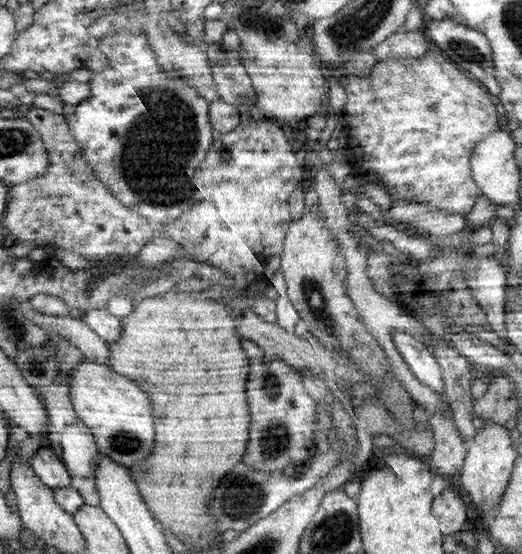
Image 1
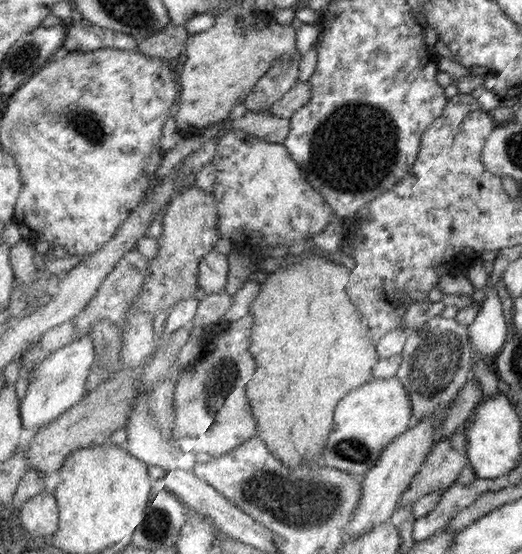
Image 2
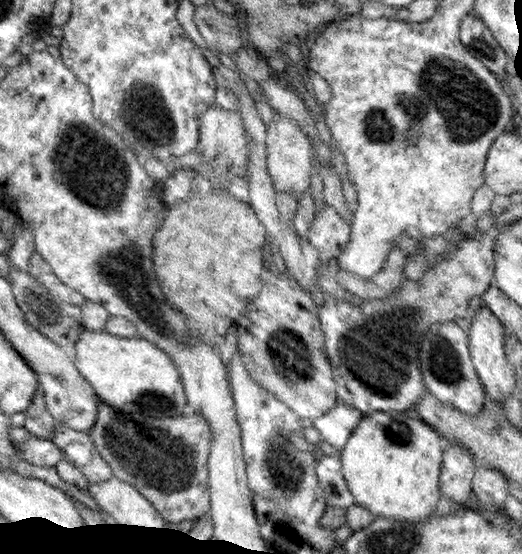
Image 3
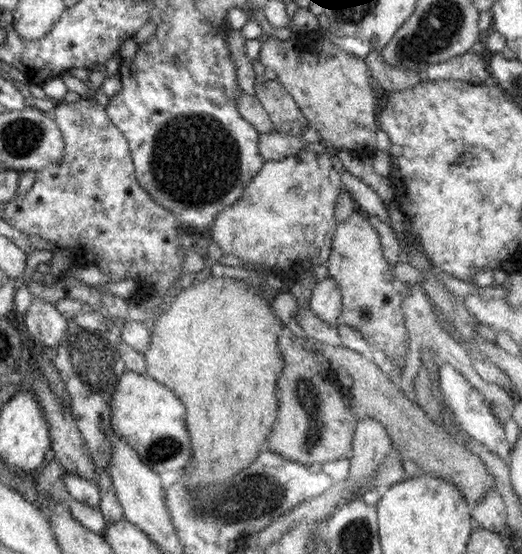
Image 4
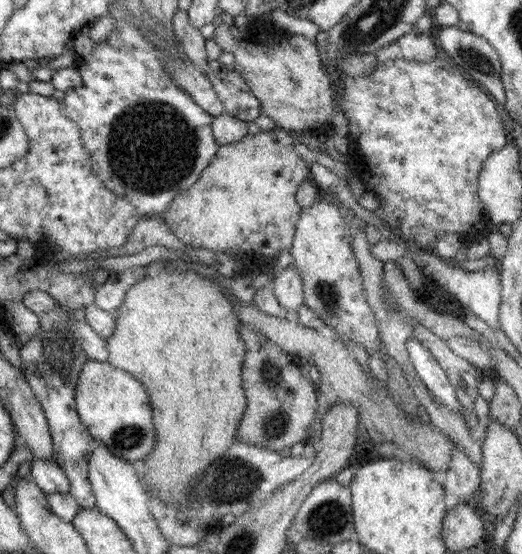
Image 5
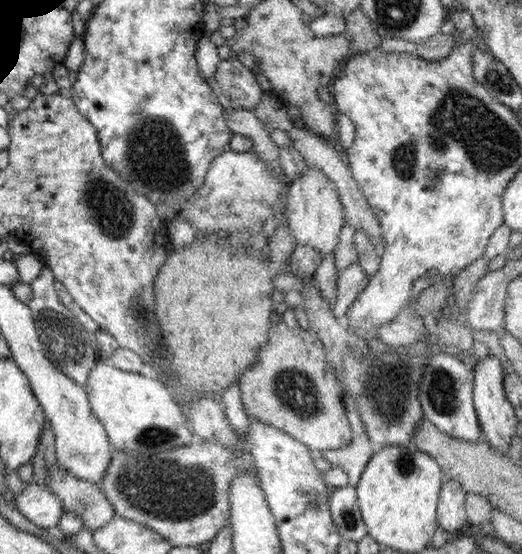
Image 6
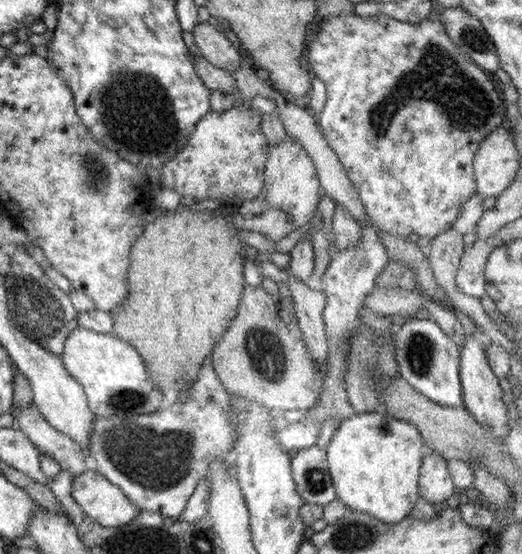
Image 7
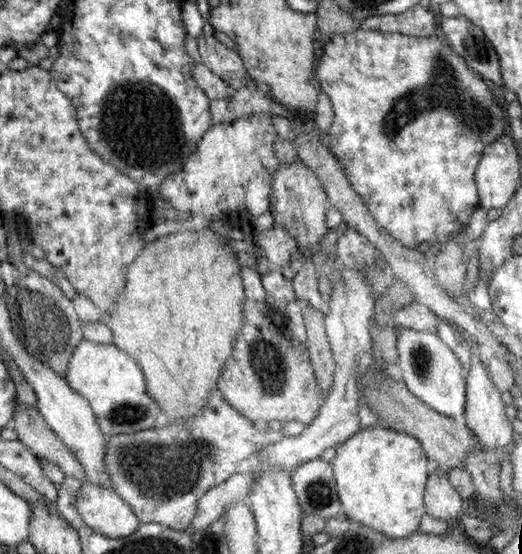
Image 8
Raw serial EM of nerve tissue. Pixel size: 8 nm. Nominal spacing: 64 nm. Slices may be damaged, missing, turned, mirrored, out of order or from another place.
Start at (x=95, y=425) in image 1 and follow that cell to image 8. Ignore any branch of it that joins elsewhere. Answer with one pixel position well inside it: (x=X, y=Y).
(x=114, y=385)

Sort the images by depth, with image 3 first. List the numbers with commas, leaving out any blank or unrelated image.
3, 6, 7, 8, 2, 4, 5, 1

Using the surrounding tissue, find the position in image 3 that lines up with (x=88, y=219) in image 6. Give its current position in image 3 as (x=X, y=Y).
(x=71, y=180)

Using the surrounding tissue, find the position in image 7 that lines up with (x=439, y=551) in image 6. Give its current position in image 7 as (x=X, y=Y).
(x=422, y=519)

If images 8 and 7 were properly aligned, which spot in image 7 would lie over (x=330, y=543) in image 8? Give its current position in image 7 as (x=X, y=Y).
(x=324, y=530)

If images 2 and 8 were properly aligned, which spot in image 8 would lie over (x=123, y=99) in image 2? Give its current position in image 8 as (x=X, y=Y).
(x=371, y=83)

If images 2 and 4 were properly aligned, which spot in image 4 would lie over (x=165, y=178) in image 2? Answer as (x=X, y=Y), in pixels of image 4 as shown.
(x=383, y=204)

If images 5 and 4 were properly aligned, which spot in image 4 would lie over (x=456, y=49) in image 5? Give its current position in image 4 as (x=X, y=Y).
(x=502, y=75)

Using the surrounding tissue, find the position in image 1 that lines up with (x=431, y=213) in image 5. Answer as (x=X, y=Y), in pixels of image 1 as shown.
(x=428, y=203)

